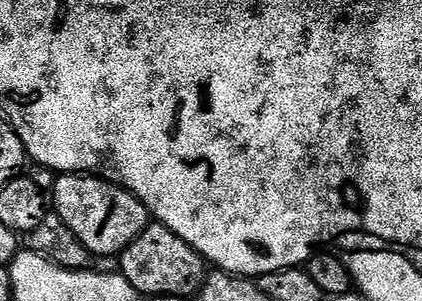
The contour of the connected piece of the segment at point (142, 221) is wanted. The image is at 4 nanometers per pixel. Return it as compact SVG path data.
M59 174L53 191L53 210L92 256L122 254L149 224L145 204L141 204L137 196L133 196L124 186L89 174Z

